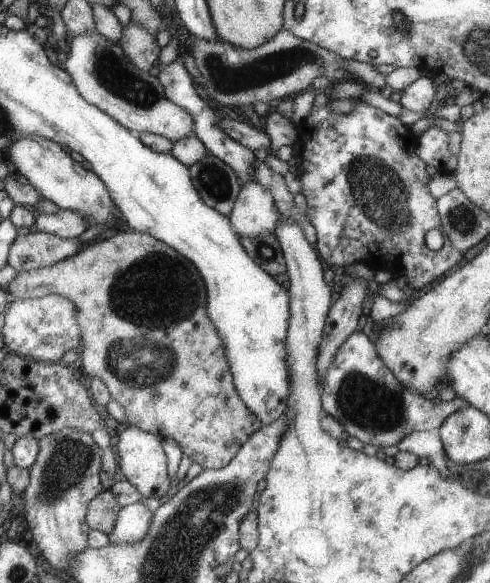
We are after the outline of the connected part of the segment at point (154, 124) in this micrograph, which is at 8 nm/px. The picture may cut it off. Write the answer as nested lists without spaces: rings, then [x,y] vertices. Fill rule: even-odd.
[[[97,30],[68,39],[66,71],[73,78],[82,98],[114,117],[131,132],[152,133],[177,140],[194,137],[194,119],[165,94],[158,77],[136,68],[126,58],[120,44],[106,40]]]

